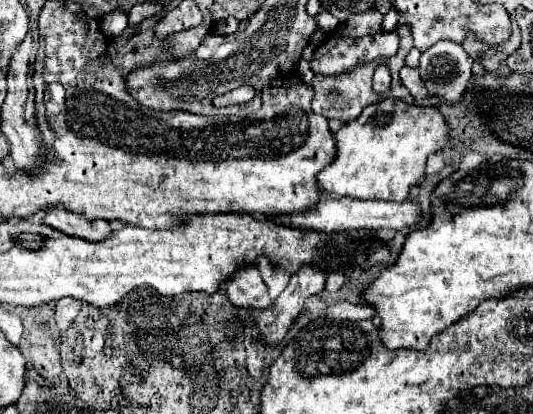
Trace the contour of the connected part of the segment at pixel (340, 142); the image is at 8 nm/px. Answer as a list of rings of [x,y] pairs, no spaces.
[[[384,99],[380,103],[374,103],[362,111],[362,115],[350,123],[346,123],[336,133],[336,159],[332,165],[328,165],[324,171],[318,173],[318,185],[322,191],[332,195],[350,195],[358,199],[384,199],[384,201],[404,201],[410,195],[410,189],[414,185],[420,185],[426,177],[426,159],[430,153],[436,153],[444,149],[448,143],[448,123],[440,115],[438,107],[426,105],[408,105],[400,99]]]

